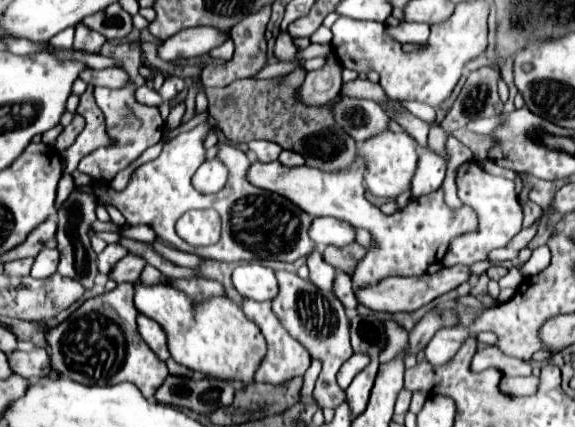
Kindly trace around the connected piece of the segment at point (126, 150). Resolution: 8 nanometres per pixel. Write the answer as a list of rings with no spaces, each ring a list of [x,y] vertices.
[[[127,82],[123,88],[95,88],[95,100],[101,112],[105,114],[105,126],[107,126],[107,136],[111,138],[109,146],[97,148],[91,154],[87,154],[79,162],[79,172],[89,174],[97,184],[109,184],[117,172],[133,164],[149,146],[157,144],[163,136],[163,118],[159,114],[159,108],[151,108],[145,104],[139,104],[135,98],[135,84]]]

